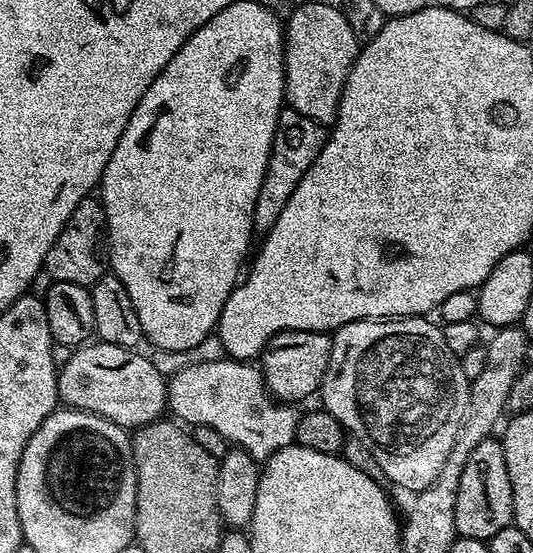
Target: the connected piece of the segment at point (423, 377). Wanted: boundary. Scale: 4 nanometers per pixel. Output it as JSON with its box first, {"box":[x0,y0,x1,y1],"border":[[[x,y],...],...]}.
{"box":[320,317,470,493],"border":[[[395,317],[345,323],[333,332],[328,369],[320,388],[324,410],[332,413],[347,433],[372,449],[374,460],[387,480],[390,478],[409,493],[423,491],[432,485],[440,469],[444,469],[470,392],[470,380],[464,377],[459,356],[444,345],[442,327],[430,321],[426,317]]]}

